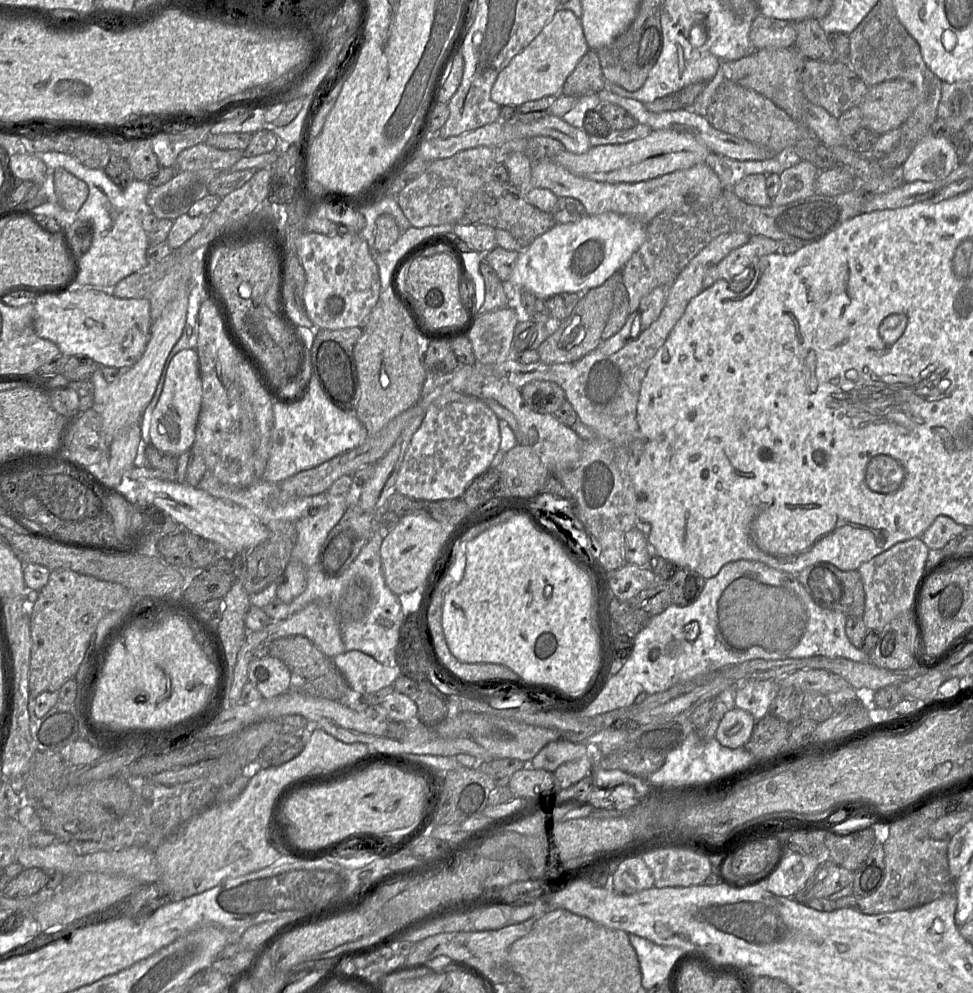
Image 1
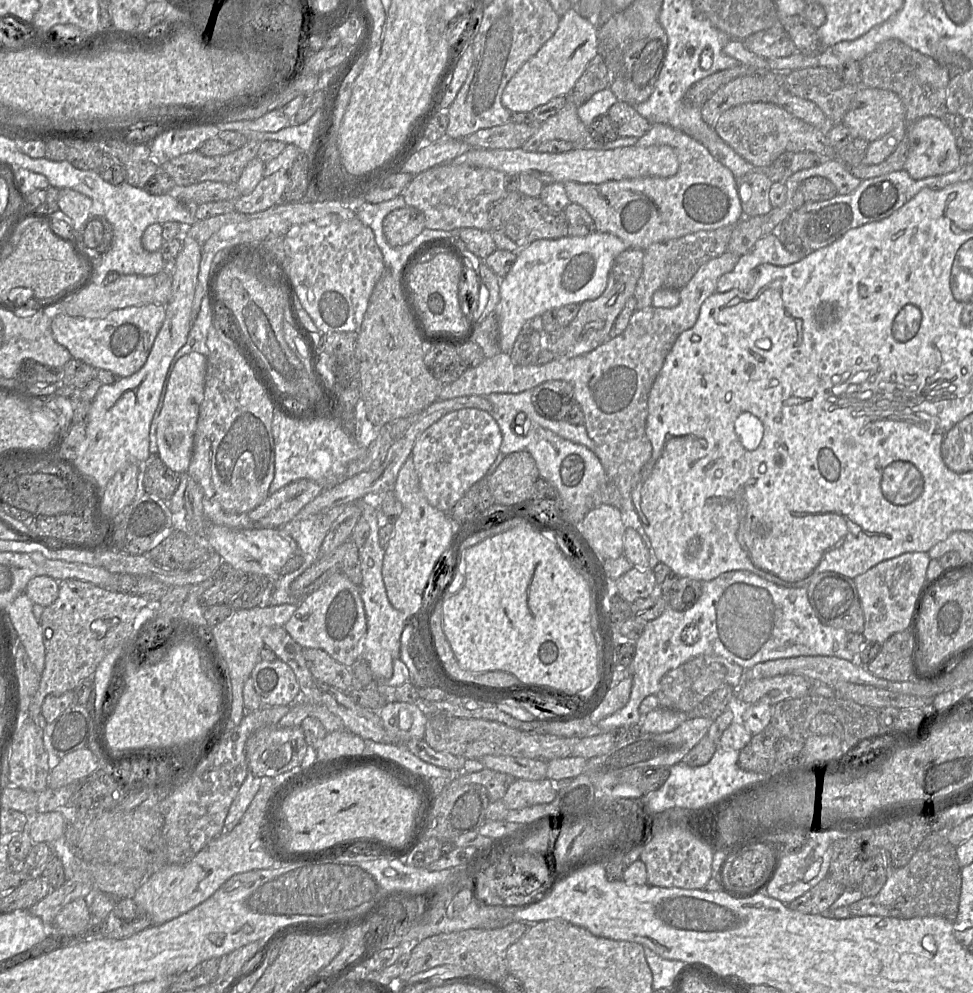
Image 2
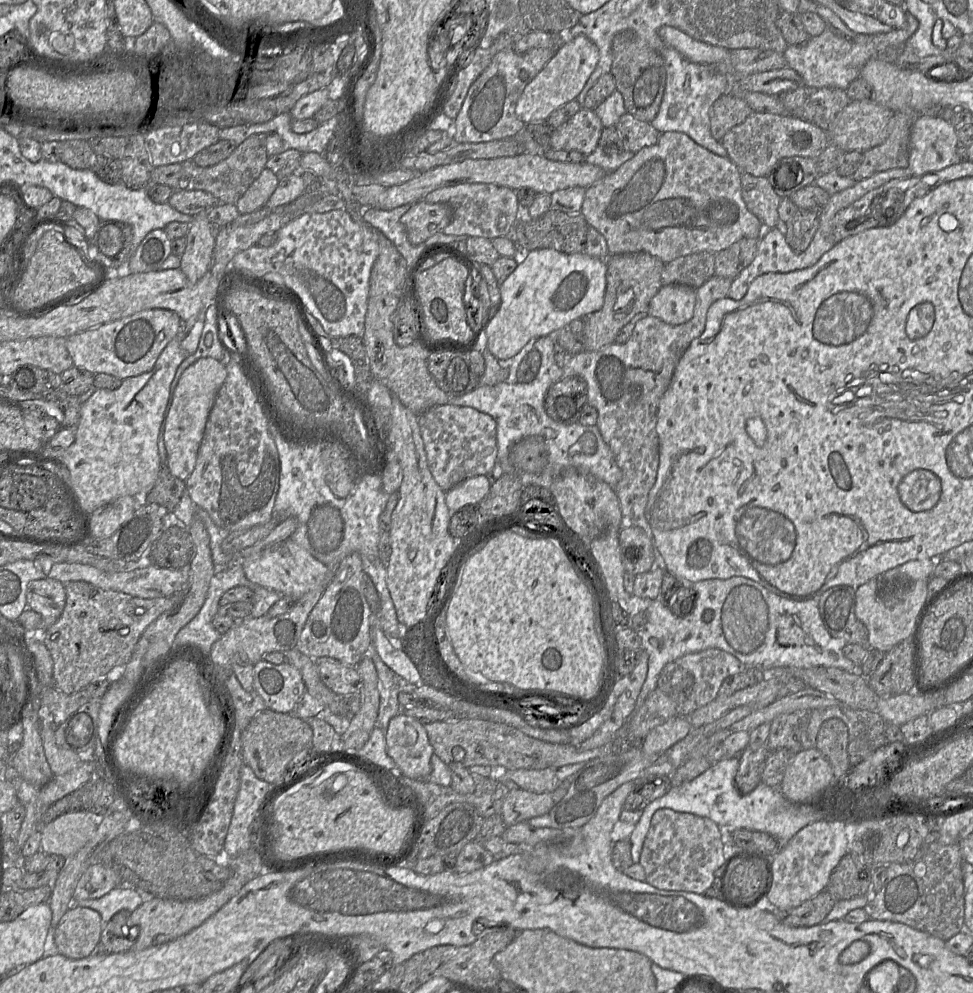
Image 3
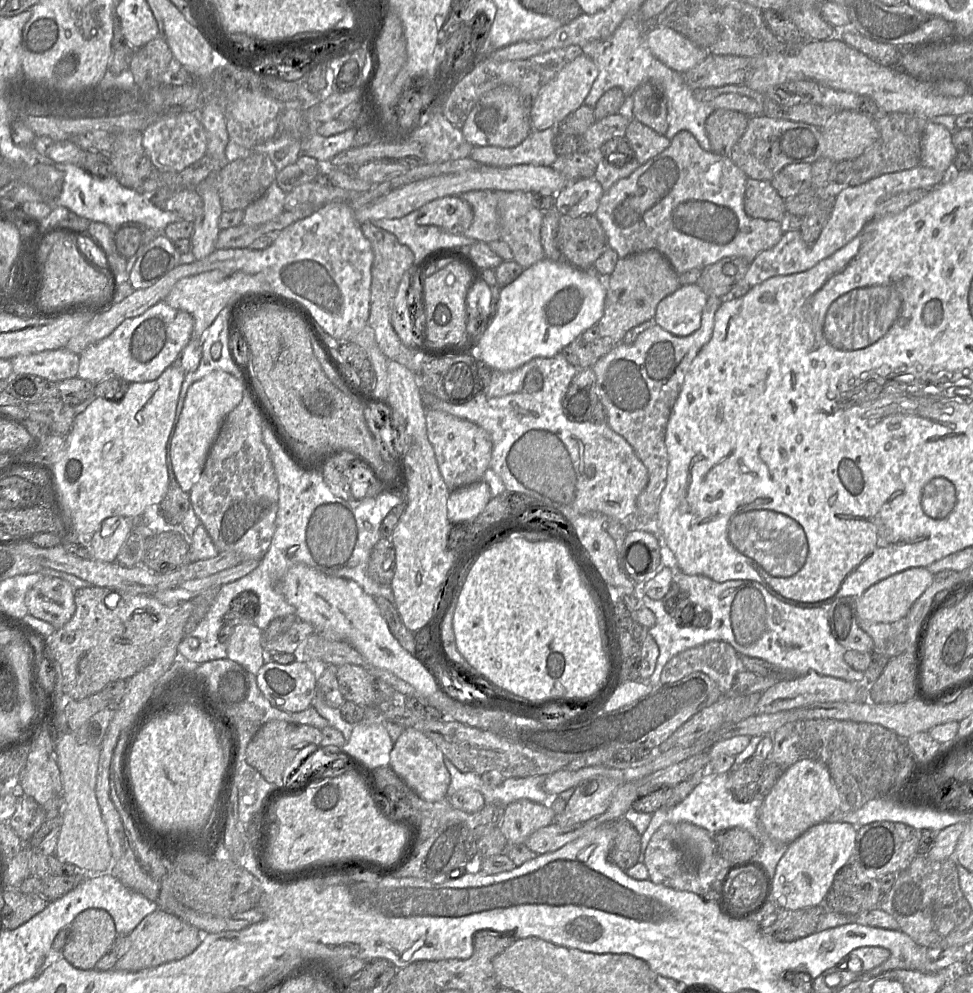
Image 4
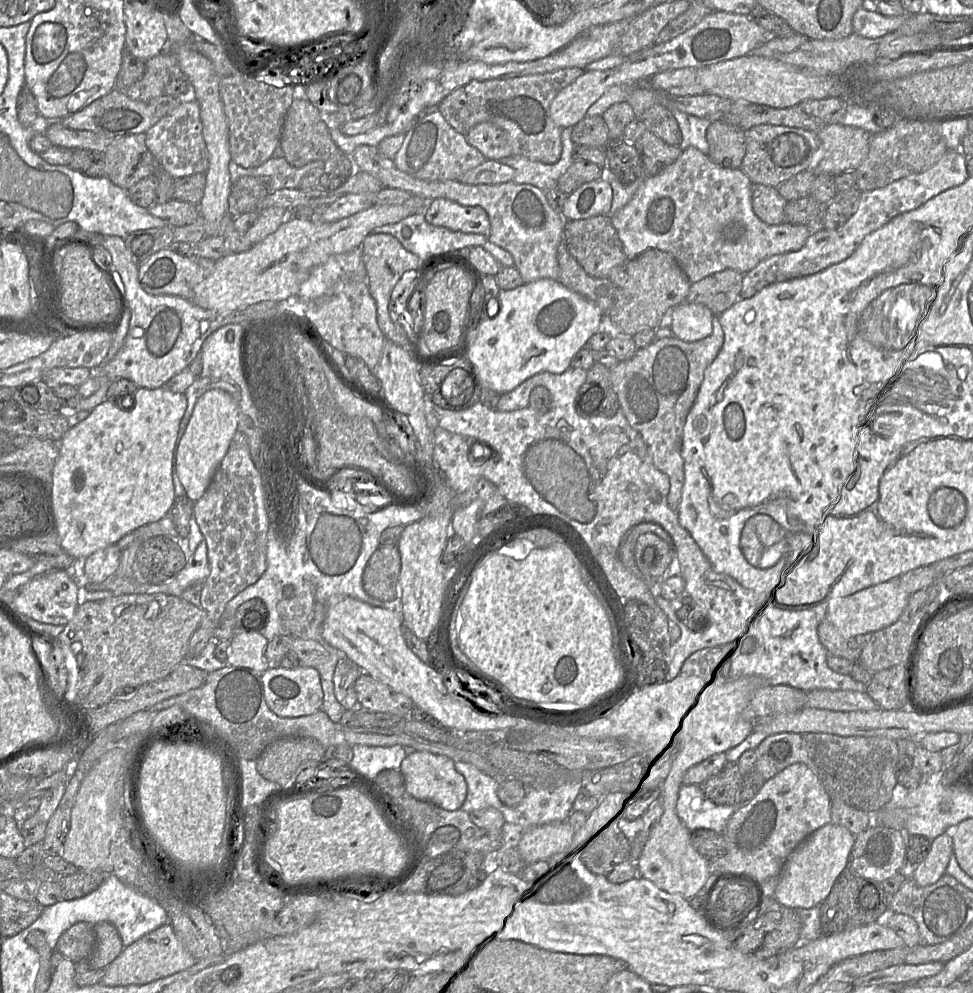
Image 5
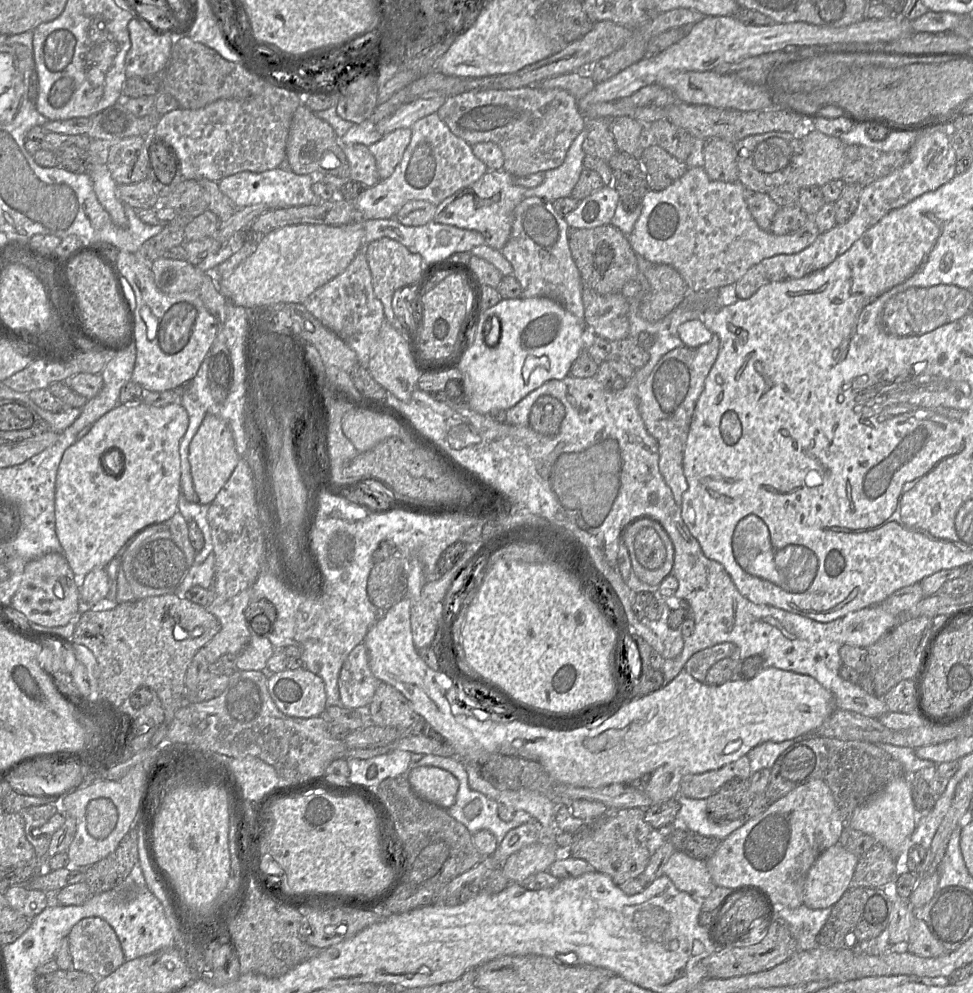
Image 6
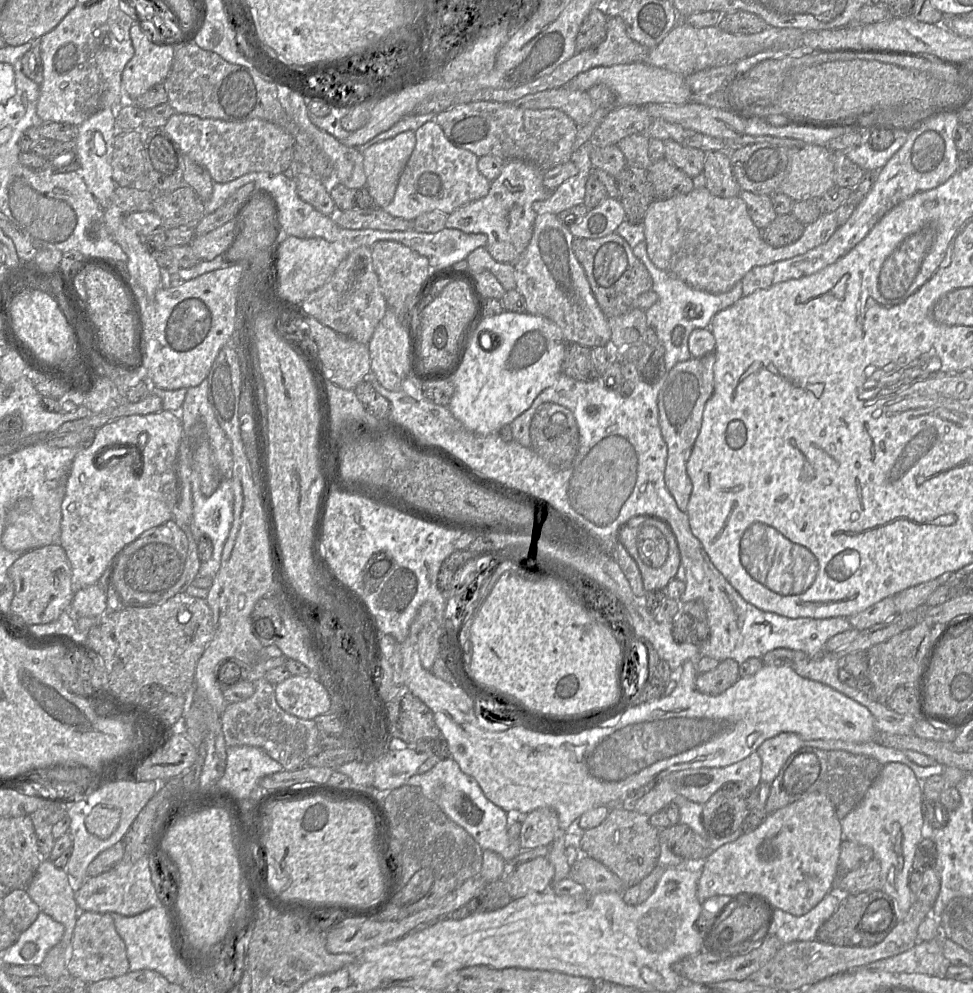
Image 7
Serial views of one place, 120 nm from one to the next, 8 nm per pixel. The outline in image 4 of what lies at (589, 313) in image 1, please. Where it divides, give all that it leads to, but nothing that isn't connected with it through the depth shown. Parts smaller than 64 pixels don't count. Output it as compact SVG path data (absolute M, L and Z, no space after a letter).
M655 249L619 258L613 272L604 279L607 288L604 313L596 325L600 337L620 344L628 330L653 319L659 302L681 286L678 275L667 258Z

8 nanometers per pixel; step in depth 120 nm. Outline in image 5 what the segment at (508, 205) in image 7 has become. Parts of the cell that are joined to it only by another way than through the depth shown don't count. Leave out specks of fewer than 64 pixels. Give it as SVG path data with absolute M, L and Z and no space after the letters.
M436 198L428 201L425 219L434 226L453 231L489 236L489 216L481 206L464 206L450 199Z

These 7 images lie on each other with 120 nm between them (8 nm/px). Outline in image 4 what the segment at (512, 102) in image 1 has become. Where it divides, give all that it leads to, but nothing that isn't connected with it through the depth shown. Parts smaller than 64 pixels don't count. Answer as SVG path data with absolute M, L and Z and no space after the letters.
M584 53L563 67L551 81L540 89L532 103L528 114L531 130L541 131L556 127L566 116L582 106L597 75L597 66Z

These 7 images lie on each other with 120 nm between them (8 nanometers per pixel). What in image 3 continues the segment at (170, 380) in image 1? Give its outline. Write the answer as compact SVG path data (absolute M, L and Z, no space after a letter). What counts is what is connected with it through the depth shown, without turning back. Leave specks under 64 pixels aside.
M199 358L182 373L165 419L164 443L167 467L179 479L186 481L195 468L199 446L216 395L227 377L225 365L212 358Z

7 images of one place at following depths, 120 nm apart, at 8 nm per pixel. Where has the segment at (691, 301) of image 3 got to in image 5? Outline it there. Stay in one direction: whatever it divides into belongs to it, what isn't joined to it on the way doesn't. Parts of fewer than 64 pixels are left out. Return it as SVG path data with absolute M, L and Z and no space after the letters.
M682 302L670 309L673 335L686 342L708 337L712 332L714 314L702 304Z

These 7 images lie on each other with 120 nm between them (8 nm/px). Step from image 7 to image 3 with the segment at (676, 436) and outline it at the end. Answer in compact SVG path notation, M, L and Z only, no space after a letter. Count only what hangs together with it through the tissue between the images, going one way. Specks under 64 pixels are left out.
M714 275L697 288L694 314L689 321L679 325L671 325L659 318L647 315L637 322L632 335L625 343L614 342L597 351L583 351L569 355L562 368L563 378L581 377L587 384L588 403L598 412L596 426L612 450L622 471L622 478L614 486L614 491L619 499L622 514L626 518L636 520L639 517L645 517L649 492L656 481L660 462L659 439L656 431L659 402L672 380L679 360L691 342L703 333L709 307L715 301L728 297L731 283L731 279Z

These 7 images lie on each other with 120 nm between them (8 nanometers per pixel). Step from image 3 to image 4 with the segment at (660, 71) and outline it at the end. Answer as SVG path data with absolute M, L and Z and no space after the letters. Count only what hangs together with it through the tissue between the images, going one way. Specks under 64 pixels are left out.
M647 81L639 85L630 96L632 118L651 128L660 135L668 129L666 99L662 89Z

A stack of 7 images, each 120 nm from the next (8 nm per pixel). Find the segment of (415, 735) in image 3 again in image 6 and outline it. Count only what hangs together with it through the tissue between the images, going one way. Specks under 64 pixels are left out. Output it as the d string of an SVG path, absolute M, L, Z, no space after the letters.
M434 766L414 767L409 783L418 797L443 809L455 803L459 789L459 781L453 774Z

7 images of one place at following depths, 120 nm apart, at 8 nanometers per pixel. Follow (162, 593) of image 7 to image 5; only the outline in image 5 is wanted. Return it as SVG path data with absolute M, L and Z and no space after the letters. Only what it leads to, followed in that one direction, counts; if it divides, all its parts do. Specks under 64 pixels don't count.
M169 512L162 519L127 533L116 545L121 551L121 557L115 574L134 578L143 584L158 585L167 580L173 580L182 571L188 558L192 555L188 546L188 538L180 536Z

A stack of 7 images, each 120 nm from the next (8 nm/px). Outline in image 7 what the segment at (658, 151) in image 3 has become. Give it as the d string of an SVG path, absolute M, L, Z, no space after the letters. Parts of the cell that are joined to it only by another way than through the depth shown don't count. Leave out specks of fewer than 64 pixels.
M700 184L687 194L664 200L654 199L645 214L643 226L646 251L651 262L661 271L677 276L691 287L710 293L730 290L756 266L789 259L823 244L839 227L835 211L824 213L810 224L805 224L803 233L795 242L774 247L763 239L762 230L752 221L747 205L740 196L718 197Z

